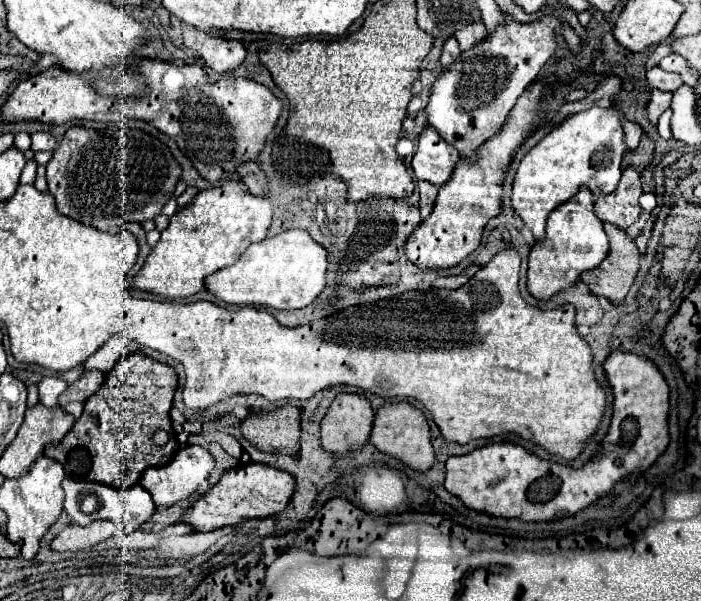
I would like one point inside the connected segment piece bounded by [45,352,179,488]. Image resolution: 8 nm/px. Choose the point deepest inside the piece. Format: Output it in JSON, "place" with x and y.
{"place":[112,443]}

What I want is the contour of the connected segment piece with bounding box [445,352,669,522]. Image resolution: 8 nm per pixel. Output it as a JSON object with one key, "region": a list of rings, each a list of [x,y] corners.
{"region":[[[611,352],[603,362],[603,370],[613,392],[613,416],[599,456],[585,462],[581,468],[571,468],[567,464],[543,460],[519,444],[495,442],[465,456],[451,456],[445,462],[445,488],[461,498],[467,508],[491,516],[549,522],[595,504],[607,496],[617,482],[631,476],[631,472],[635,474],[649,468],[669,444],[669,388],[665,378],[647,358],[625,352]]]}

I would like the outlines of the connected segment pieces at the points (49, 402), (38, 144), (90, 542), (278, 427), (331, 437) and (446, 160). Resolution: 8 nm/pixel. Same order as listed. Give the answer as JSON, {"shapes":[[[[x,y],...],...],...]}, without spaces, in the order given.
{"shapes":[[[[51,376],[51,378],[43,378],[41,382],[39,382],[39,400],[45,404],[45,406],[59,406],[57,404],[57,398],[59,398],[59,394],[63,392],[67,388],[67,382],[63,380],[63,378],[55,378],[55,376]]],[[[36,132],[31,135],[31,149],[38,151],[53,151],[57,138],[51,132]]],[[[95,520],[87,526],[69,524],[51,540],[51,550],[57,550],[57,552],[83,550],[83,548],[95,546],[115,534],[117,534],[117,526],[111,524],[109,520]]],[[[285,404],[271,412],[253,412],[241,422],[241,434],[263,452],[297,454],[299,408]]],[[[341,392],[329,404],[321,420],[321,442],[331,454],[357,452],[367,440],[373,424],[373,408],[363,394]]],[[[425,126],[417,138],[417,152],[411,160],[411,166],[419,180],[441,186],[449,180],[459,158],[461,156],[453,144],[443,140],[435,128]]]]}

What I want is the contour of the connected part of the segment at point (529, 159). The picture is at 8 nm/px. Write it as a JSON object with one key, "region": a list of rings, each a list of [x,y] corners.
{"region":[[[593,106],[589,110],[571,114],[521,160],[513,182],[511,206],[533,232],[535,240],[545,236],[545,220],[551,210],[575,196],[579,186],[587,186],[593,194],[607,194],[617,188],[621,176],[621,158],[627,150],[621,116],[621,106],[609,106],[605,110],[601,106]]]}

